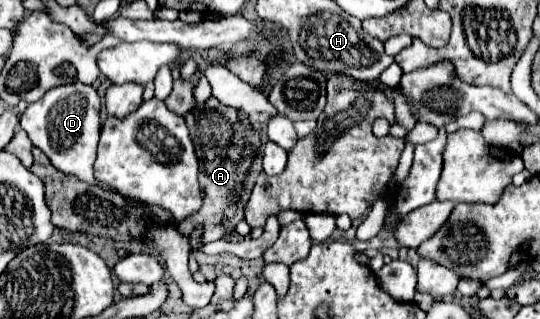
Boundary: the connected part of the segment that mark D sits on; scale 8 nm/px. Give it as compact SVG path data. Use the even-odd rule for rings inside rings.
M70 83L50 89L42 101L28 105L20 117L20 127L28 133L30 141L48 155L56 169L76 175L86 183L98 183L92 175L92 163L100 139L100 95L92 85Z

